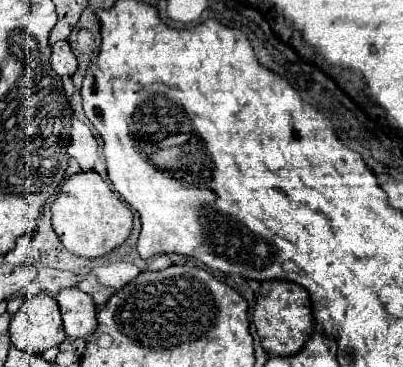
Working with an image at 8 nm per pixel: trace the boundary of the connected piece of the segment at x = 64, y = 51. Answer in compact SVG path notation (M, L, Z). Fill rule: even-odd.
M58 41L58 43L52 45L50 63L52 63L52 69L60 77L74 75L76 67L78 67L78 61L76 61L76 55L74 55L74 51L72 51L72 47L70 47L68 41Z

